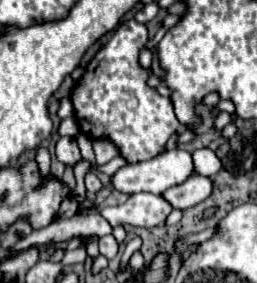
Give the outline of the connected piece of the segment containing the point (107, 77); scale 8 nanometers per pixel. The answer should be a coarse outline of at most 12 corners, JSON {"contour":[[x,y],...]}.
{"contour":[[133,18],[89,62],[71,96],[81,132],[131,164],[183,132],[137,62]]}

